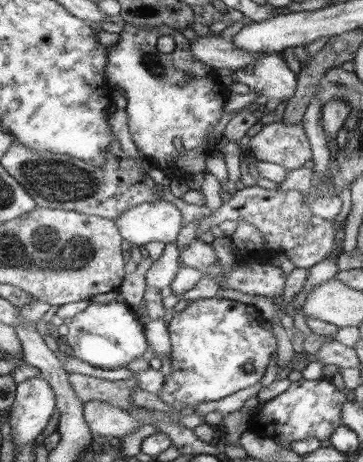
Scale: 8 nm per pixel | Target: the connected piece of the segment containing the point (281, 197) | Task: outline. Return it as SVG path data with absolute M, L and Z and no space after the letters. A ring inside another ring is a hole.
M257 185L245 187L231 196L219 211L212 212L211 216L201 220L195 232L195 239L199 239L203 232L210 232L212 226L219 226L223 221L247 221L263 231L264 240L273 253L279 257L289 257L297 267L308 270L321 261L325 262L333 254L337 233L333 221L331 224L309 222L308 217L312 210L304 204L305 200L305 193L297 189L277 190Z

